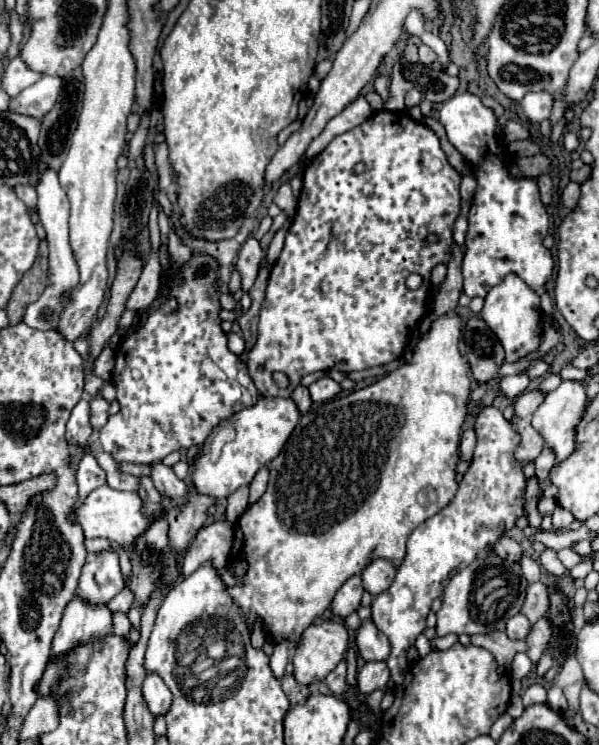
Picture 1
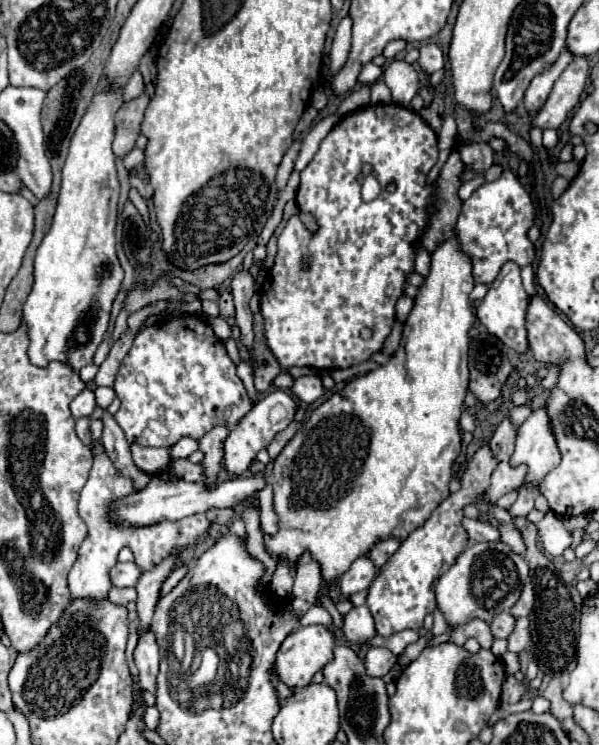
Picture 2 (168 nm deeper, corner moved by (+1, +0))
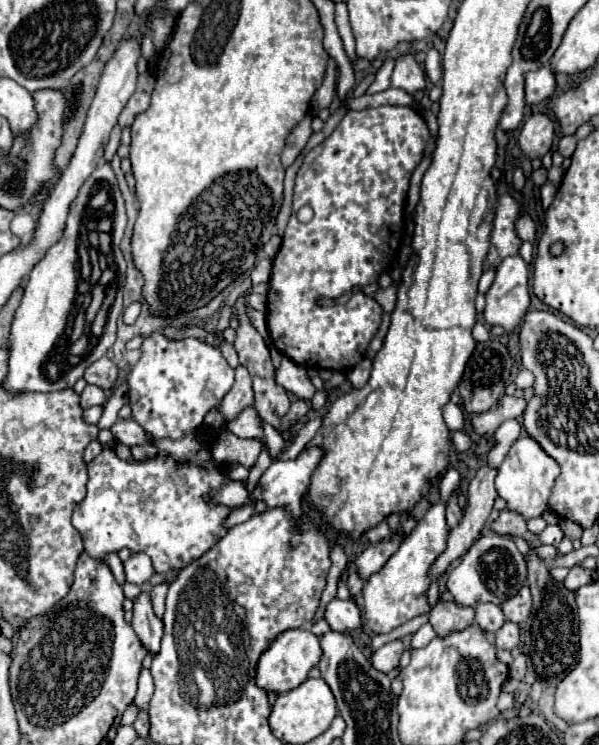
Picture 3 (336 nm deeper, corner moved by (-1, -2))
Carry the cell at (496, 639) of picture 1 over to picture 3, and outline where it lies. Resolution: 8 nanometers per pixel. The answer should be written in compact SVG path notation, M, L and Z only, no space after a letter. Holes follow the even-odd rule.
M439 602L429 614L429 622L435 632L445 638L451 632L461 632L469 628L475 622L475 610L459 608L455 602Z

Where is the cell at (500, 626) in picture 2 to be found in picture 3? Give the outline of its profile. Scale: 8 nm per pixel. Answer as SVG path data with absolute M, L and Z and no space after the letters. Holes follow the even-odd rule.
M477 604L477 608L475 608L475 622L479 624L479 628L483 632L495 634L505 624L505 616L503 616L501 606Z

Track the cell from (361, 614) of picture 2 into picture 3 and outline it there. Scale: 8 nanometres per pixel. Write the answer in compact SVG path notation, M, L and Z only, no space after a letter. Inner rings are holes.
M333 598L325 608L325 620L335 632L355 632L361 628L361 610L353 600Z

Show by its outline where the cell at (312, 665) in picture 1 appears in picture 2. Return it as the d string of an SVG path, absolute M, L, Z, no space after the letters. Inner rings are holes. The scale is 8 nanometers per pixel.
M299 626L285 638L281 648L277 650L277 662L273 664L273 674L289 688L303 688L311 682L315 672L319 672L327 662L333 660L333 646L335 646L335 638L327 628Z

